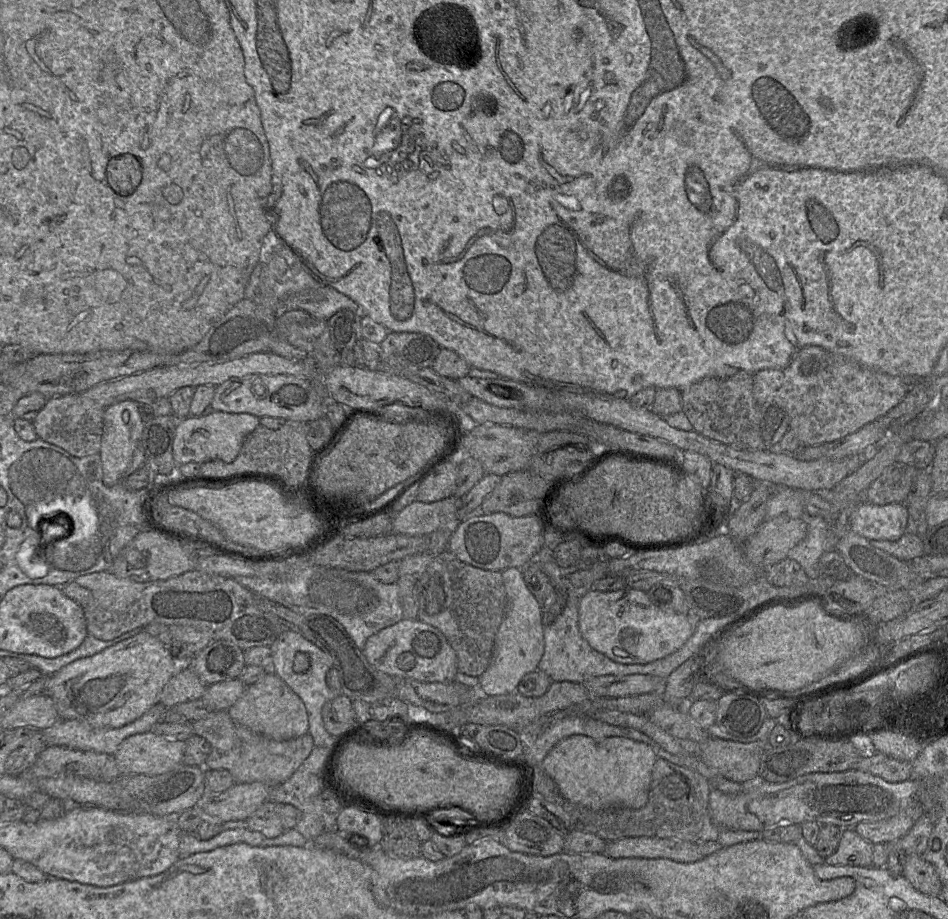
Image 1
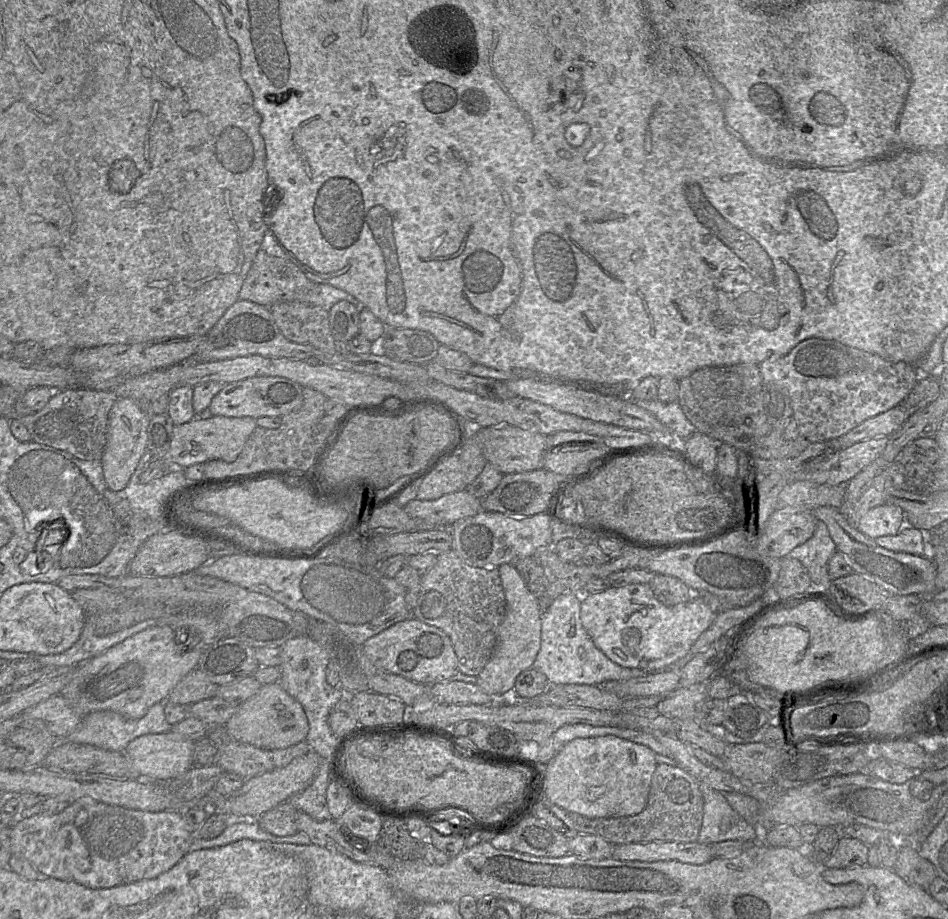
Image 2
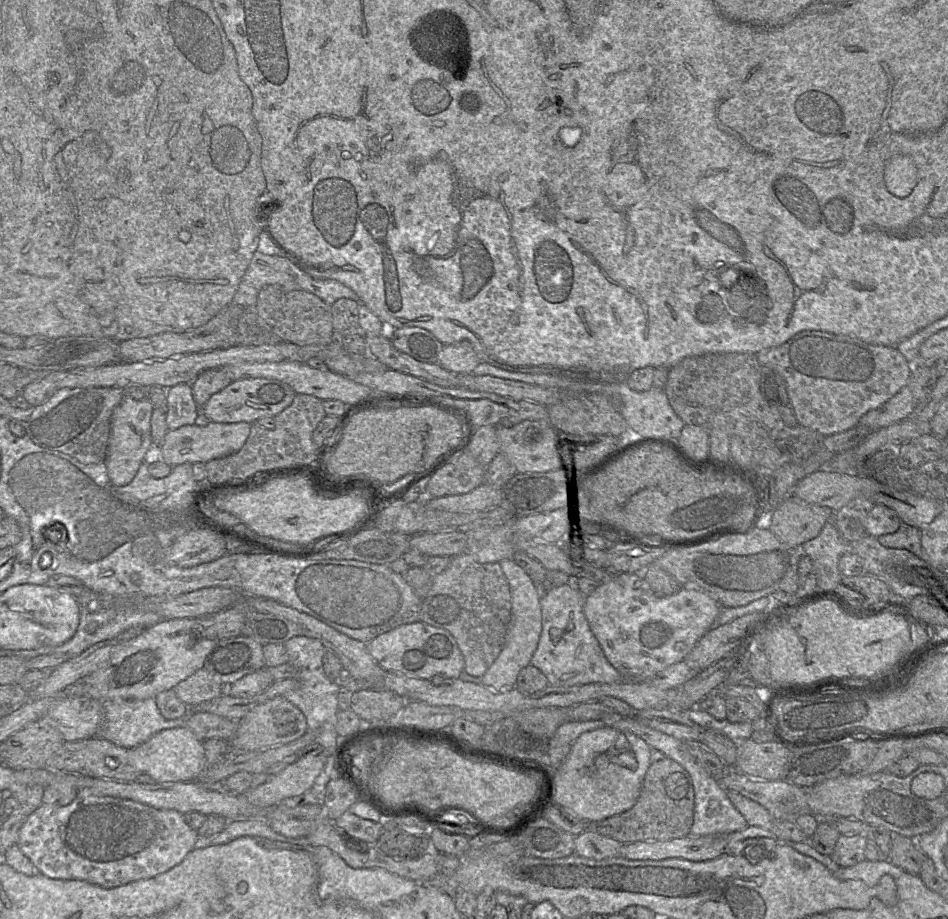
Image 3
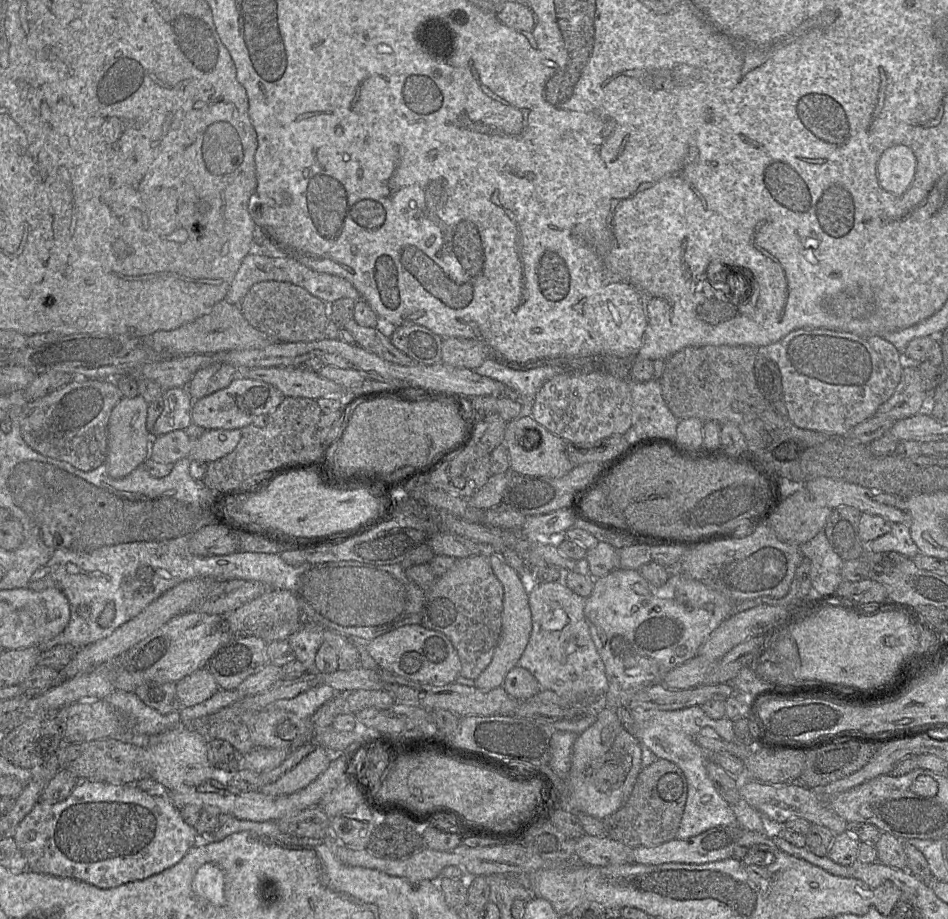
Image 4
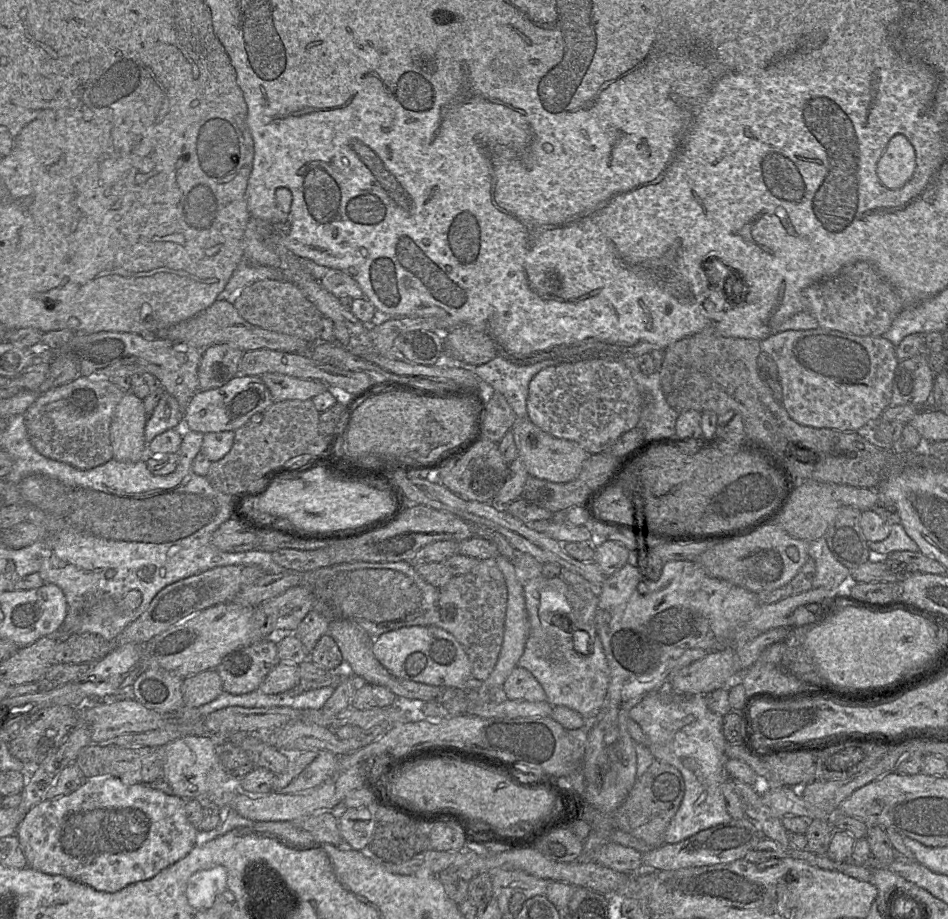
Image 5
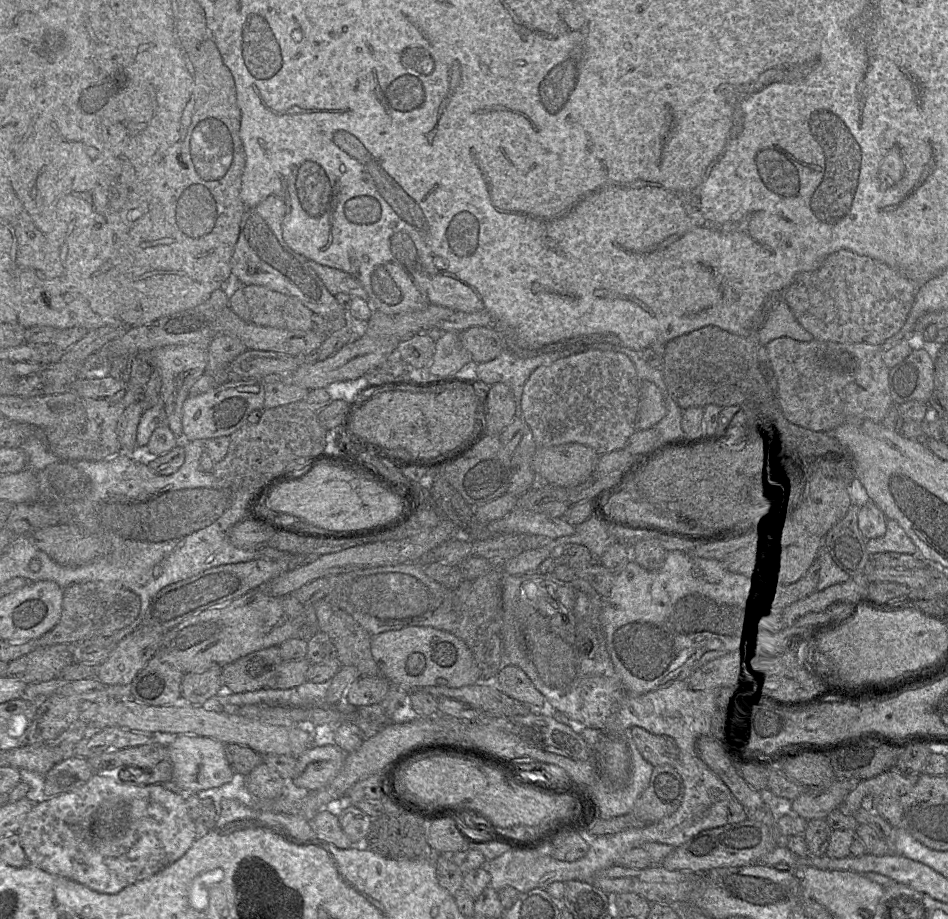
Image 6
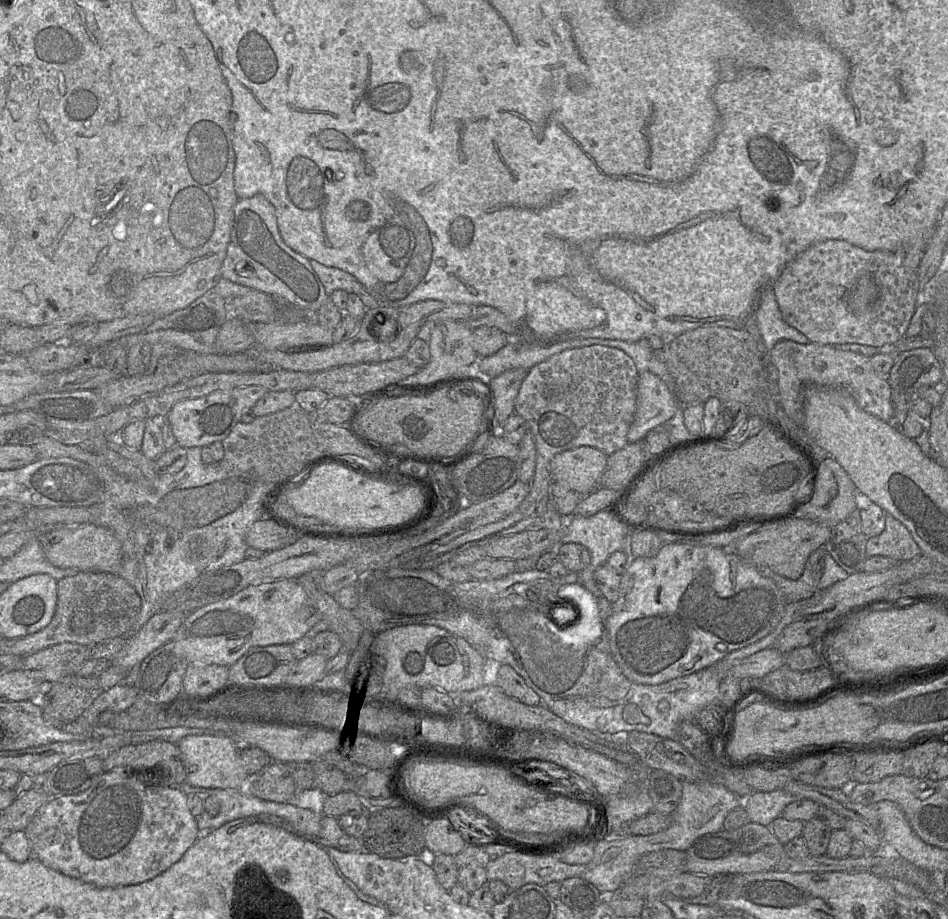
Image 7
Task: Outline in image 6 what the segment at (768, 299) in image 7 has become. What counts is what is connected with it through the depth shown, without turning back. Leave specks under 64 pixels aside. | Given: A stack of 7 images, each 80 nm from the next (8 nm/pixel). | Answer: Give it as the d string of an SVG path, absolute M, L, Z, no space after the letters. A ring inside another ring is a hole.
M779 296L776 304L757 330L757 338L762 346L770 341L787 336L800 342L810 342L814 338L795 318L785 300Z

